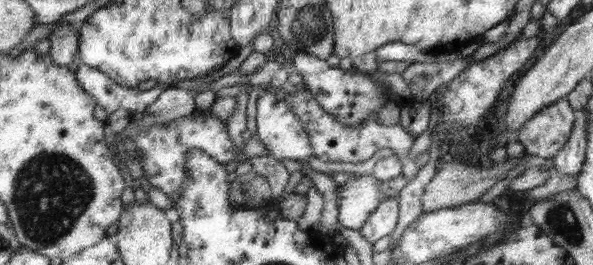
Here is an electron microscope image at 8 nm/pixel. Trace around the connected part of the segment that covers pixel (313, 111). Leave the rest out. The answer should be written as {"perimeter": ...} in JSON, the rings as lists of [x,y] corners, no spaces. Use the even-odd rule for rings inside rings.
{"perimeter":[[[297,86],[289,88],[287,91],[287,103],[292,108],[304,125],[305,131],[309,133],[309,139],[312,140],[313,148],[316,149],[316,157],[324,161],[345,161],[345,163],[363,163],[379,149],[392,149],[395,151],[395,156],[401,158],[403,163],[402,175],[407,179],[407,183],[417,177],[419,167],[415,159],[409,157],[409,150],[413,146],[415,137],[400,123],[394,125],[385,125],[379,122],[379,114],[373,114],[372,117],[367,116],[367,122],[363,122],[359,126],[345,126],[343,122],[338,120],[336,116],[332,116],[329,112],[321,107],[316,96],[308,90],[308,86]]]}

